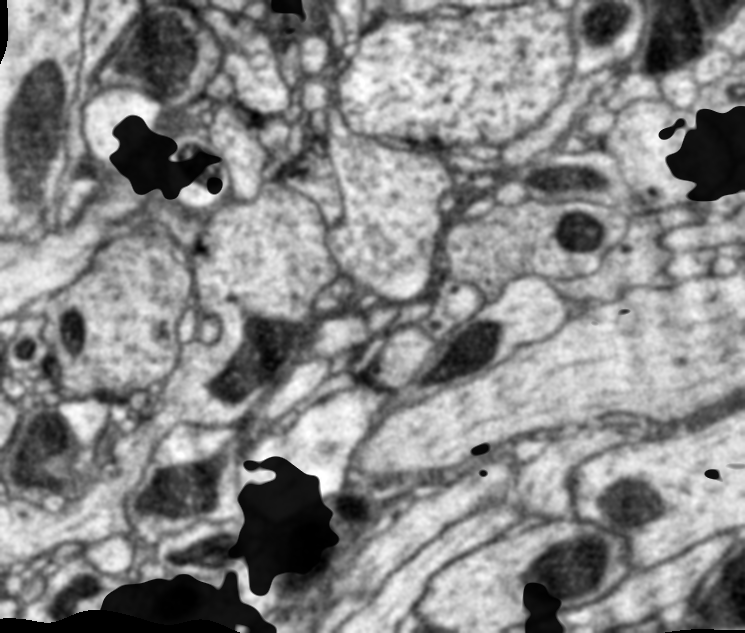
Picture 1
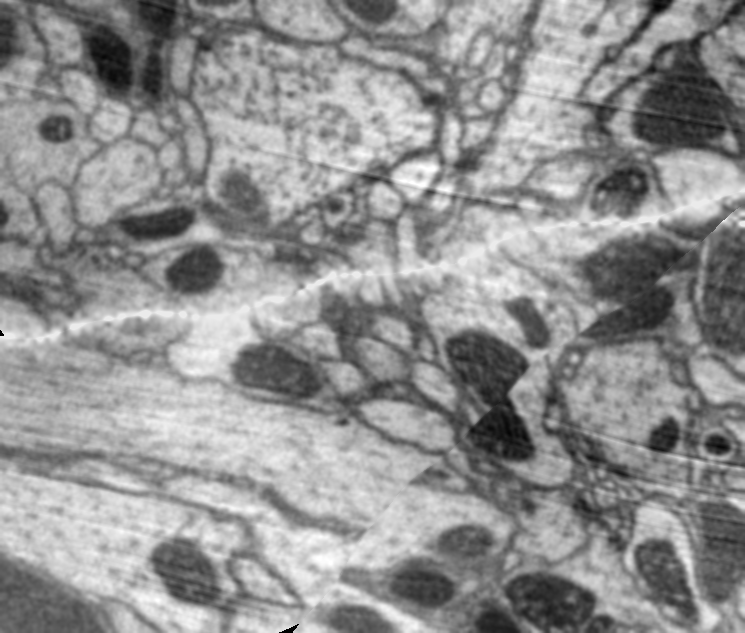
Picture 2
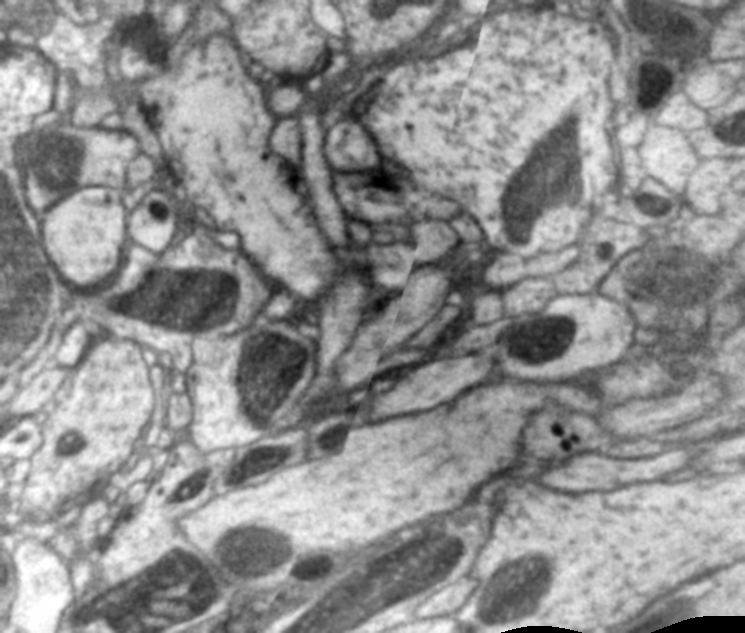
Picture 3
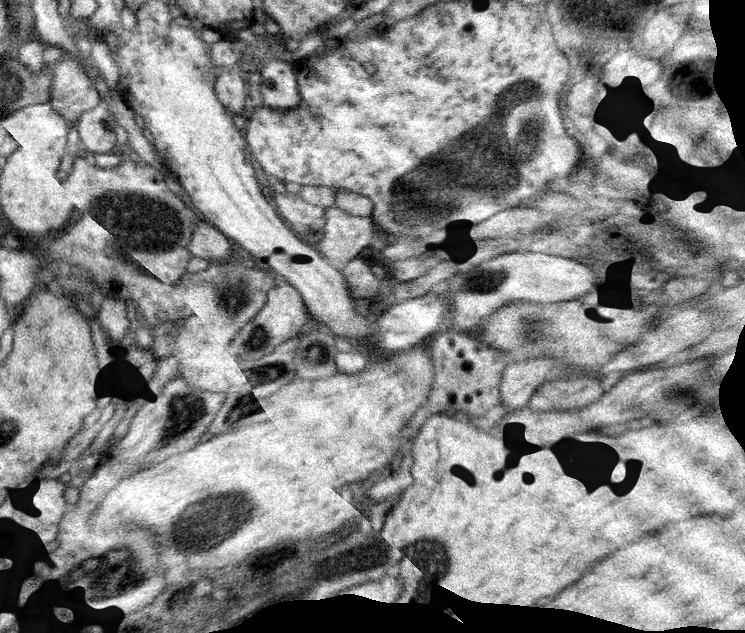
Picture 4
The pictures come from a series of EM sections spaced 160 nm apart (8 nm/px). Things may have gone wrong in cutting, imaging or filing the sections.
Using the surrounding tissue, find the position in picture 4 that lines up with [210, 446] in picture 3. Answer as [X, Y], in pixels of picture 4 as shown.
[187, 400]

